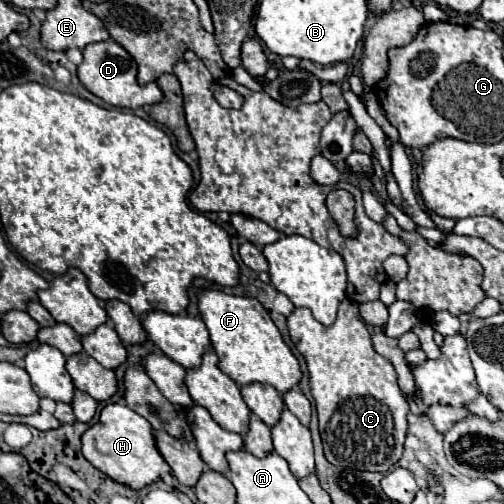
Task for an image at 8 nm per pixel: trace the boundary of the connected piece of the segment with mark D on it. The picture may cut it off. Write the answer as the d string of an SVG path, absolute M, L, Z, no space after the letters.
M106 40L106 42L94 42L88 44L84 50L84 62L78 66L78 78L80 82L98 98L102 98L104 102L118 106L118 108L140 108L146 104L158 104L162 102L162 90L158 88L156 82L150 82L146 86L140 86L136 80L138 68L134 58L114 40Z

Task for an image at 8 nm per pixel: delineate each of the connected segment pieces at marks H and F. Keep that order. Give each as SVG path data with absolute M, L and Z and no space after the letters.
M108 404L102 408L98 422L92 424L82 436L82 454L94 468L108 474L112 480L130 486L132 490L140 490L158 482L164 474L170 474L168 462L156 446L150 422L122 404Z
M208 290L198 296L198 308L210 332L214 352L220 358L222 372L228 374L238 386L262 382L274 386L280 394L298 386L302 380L300 362L284 342L268 310L256 298L232 296L222 290Z

